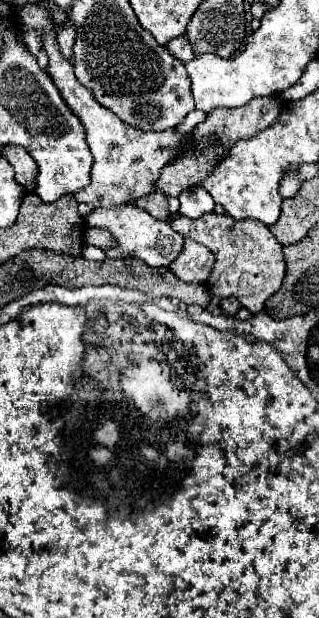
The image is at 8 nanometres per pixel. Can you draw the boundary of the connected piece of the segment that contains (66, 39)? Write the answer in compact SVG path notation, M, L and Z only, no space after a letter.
M67 26L67 28L63 28L57 34L57 44L59 44L59 50L61 50L61 54L65 58L71 58L73 56L73 52L71 52L73 42L75 42L75 30L73 30L73 26Z

